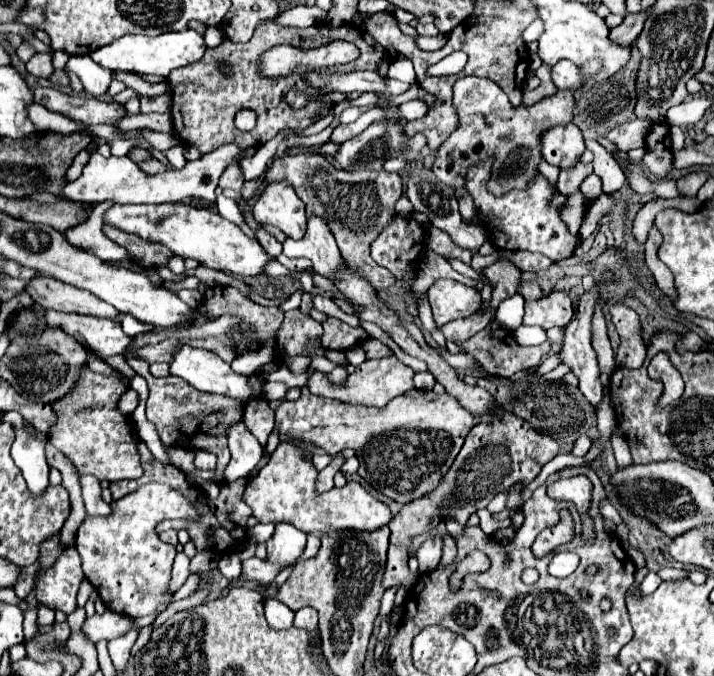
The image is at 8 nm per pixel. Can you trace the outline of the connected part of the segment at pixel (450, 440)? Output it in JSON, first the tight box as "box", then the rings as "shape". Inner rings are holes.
{"box":[275,386,479,504],"shape":[[[307,386],[301,392],[299,400],[283,402],[277,408],[275,432],[315,444],[329,456],[335,456],[343,448],[353,448],[361,464],[359,476],[377,492],[399,504],[407,504],[431,492],[451,468],[469,430],[479,424],[479,418],[447,392],[435,394],[433,390],[413,388],[391,400],[385,408],[345,404],[315,396]],[[365,442],[369,442],[367,450],[363,450]]]}

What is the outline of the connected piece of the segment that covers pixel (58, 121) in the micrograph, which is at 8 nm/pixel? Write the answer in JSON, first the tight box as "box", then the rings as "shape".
{"box":[29,104,85,134],"shape":[[[41,104],[31,106],[29,110],[31,114],[31,122],[35,122],[41,130],[45,132],[63,132],[63,134],[73,134],[73,132],[85,132],[77,122],[73,122],[71,118],[57,114],[57,112],[49,112],[47,108],[43,108]]]}

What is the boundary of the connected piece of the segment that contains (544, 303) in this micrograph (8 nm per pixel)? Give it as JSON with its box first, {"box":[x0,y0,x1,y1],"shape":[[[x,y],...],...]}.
{"box":[523,292,573,328],"shape":[[[551,292],[543,296],[539,302],[527,302],[525,304],[525,318],[523,324],[527,326],[541,326],[541,328],[553,328],[553,326],[567,326],[573,320],[573,304],[567,292]]]}

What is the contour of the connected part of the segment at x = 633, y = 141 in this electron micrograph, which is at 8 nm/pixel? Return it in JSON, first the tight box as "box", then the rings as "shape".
{"box":[607,118,651,152],"shape":[[[637,118],[633,122],[615,126],[607,138],[611,138],[611,142],[615,142],[619,146],[619,150],[629,152],[633,148],[641,148],[645,144],[645,134],[651,128],[651,118]]]}

